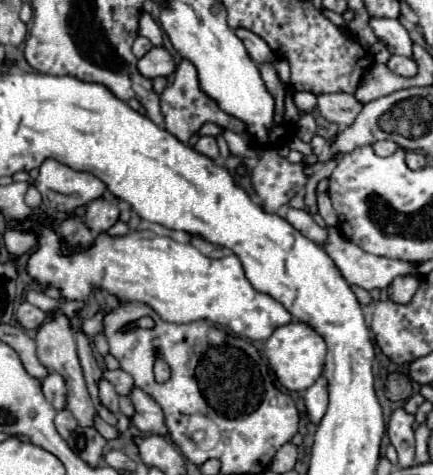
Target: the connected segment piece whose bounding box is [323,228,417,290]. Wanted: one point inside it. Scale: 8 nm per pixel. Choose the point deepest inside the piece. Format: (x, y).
(369, 271)

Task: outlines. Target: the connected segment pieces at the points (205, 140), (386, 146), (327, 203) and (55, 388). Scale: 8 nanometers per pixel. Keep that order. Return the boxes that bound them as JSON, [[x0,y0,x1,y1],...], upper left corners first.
[[193,136,219,160],[373,140,399,156],[317,194,337,226],[41,372,67,410]]

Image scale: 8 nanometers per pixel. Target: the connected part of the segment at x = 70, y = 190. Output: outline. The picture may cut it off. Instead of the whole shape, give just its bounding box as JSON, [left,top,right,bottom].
[33,160,107,212]

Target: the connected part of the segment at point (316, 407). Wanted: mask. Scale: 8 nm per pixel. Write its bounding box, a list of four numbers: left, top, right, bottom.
[303,376,327,424]

